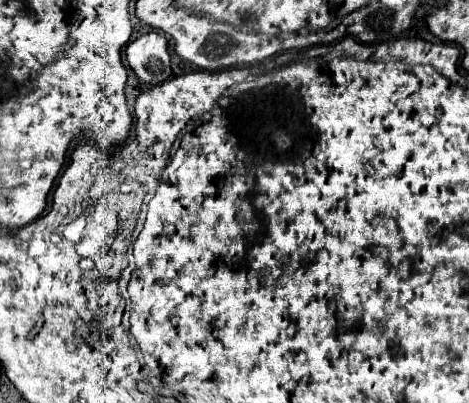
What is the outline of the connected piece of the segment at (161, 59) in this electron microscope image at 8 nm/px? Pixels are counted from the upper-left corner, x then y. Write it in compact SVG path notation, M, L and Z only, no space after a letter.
M150 31L126 47L126 61L142 83L158 85L170 77L168 41L162 33Z

